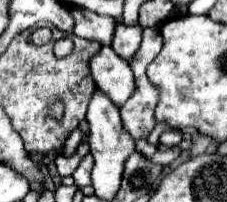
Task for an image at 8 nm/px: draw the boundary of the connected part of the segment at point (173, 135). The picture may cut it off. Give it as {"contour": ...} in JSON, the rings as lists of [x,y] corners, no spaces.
{"contour":[[[170,130],[161,134],[159,141],[163,145],[175,146],[183,140],[183,133],[180,130]]]}

